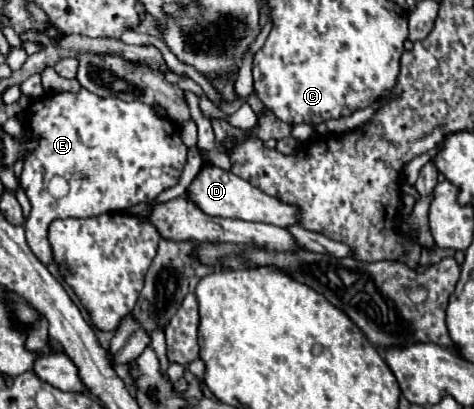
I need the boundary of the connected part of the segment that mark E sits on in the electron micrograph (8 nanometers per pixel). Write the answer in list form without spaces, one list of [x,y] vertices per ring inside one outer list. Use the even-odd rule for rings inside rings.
[[[85,88],[81,92],[57,92],[47,94],[33,102],[29,108],[29,130],[41,138],[37,150],[29,154],[23,164],[21,188],[27,192],[31,202],[31,214],[25,222],[27,242],[33,254],[43,262],[53,262],[53,252],[47,242],[47,228],[59,216],[97,216],[105,212],[121,212],[141,202],[155,200],[163,190],[175,186],[181,178],[187,146],[181,140],[179,126],[161,118],[151,106],[143,102],[125,102],[119,98],[101,98]],[[61,176],[69,182],[69,194],[63,198],[53,198],[47,190],[51,178]]]

